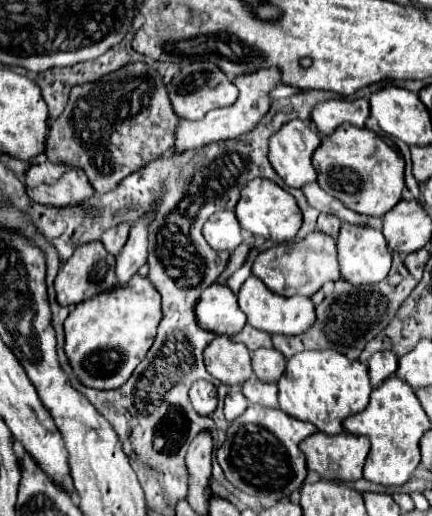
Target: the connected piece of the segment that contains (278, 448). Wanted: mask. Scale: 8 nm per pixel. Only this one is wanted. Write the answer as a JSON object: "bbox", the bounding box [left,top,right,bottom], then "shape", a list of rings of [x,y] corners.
{"bbox":[216,404,316,500],"shape":[[[250,404],[248,410],[228,426],[226,440],[216,452],[216,458],[226,478],[236,488],[258,498],[270,496],[282,500],[288,498],[292,492],[300,490],[306,478],[306,462],[298,444],[300,440],[304,440],[314,432],[316,432],[314,424],[296,420],[286,412],[282,412],[280,408]]]}

